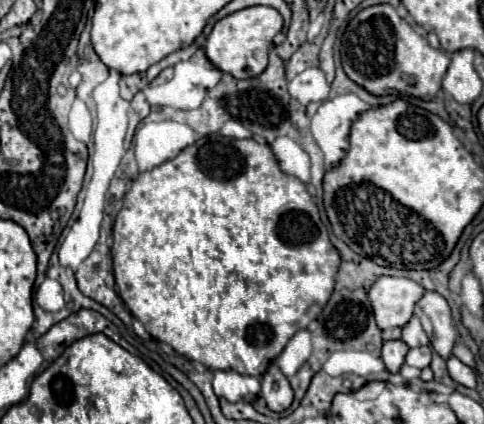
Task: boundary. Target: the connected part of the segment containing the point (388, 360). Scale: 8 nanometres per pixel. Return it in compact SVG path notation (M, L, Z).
M386 341L382 347L382 359L386 363L386 369L390 373L398 373L400 367L404 365L406 353L408 353L408 345L404 341Z

